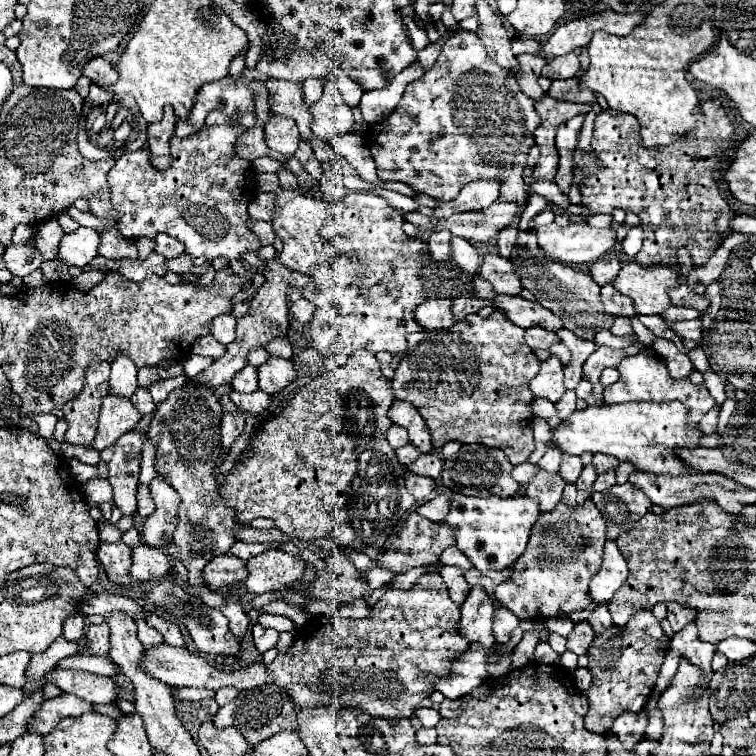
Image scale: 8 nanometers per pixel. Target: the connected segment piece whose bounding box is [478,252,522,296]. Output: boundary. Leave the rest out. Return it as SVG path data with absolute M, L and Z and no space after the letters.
M496 252L484 254L484 260L480 264L480 272L482 278L486 278L488 282L492 282L494 290L500 294L510 294L516 296L522 290L522 284L518 280L518 276L512 274L512 263L509 259L505 259Z

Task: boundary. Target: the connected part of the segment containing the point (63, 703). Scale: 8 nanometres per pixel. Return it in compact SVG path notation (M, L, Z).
M60 694L58 698L44 700L40 704L40 708L32 714L32 722L28 722L26 730L46 736L56 728L56 724L62 718L70 718L70 716L78 718L90 710L92 710L90 702L80 700L78 696L72 696L72 694Z

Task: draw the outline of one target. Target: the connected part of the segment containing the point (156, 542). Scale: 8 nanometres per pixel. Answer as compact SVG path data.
M156 476L150 482L150 496L156 504L156 510L142 524L142 542L148 546L168 546L172 544L172 534L178 524L178 504L180 496L166 484L162 476Z

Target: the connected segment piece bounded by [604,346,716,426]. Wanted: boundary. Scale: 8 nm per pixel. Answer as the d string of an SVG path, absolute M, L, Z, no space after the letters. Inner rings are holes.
M642 348L640 354L636 356L628 356L623 358L618 366L620 372L620 380L608 388L604 388L604 402L606 404L614 404L614 402L640 402L640 400L652 400L652 402L672 402L672 400L680 400L686 404L688 408L687 423L689 426L696 426L703 418L708 410L712 410L716 406L716 402L712 400L706 384L692 384L688 378L682 380L672 380L668 376L666 364L662 362L660 356L654 356L656 352L652 348Z

